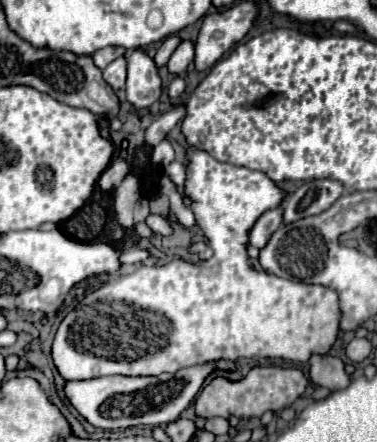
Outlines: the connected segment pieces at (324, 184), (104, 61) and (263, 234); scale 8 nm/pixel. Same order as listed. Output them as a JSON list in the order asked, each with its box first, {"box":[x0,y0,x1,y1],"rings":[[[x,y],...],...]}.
[{"box":[284,178,344,222],"rings":[[[322,178],[304,182],[294,194],[290,194],[290,200],[286,202],[284,222],[294,222],[306,216],[320,214],[330,208],[342,194],[344,188],[342,184],[338,184],[338,180]]]},{"box":[92,46,125,70],"rings":[[[108,46],[102,48],[102,50],[98,50],[98,52],[92,56],[92,60],[94,60],[94,64],[96,64],[100,70],[104,70],[114,58],[123,56],[124,53],[125,49],[123,47]]]},{"box":[250,204,284,248],"rings":[[[280,204],[278,208],[272,208],[270,212],[264,212],[256,220],[254,228],[250,230],[250,244],[252,246],[262,248],[268,242],[268,238],[272,236],[272,232],[282,224],[282,208],[284,208],[284,204]]]}]

